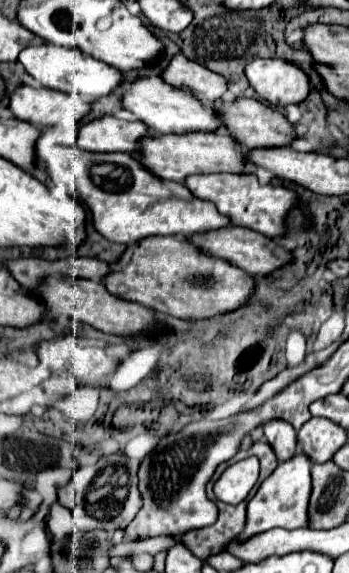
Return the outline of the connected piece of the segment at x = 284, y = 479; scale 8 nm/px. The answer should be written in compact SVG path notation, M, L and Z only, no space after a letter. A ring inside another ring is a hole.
M296 453L292 459L280 463L276 471L260 485L258 493L248 501L248 523L246 531L238 537L252 537L256 533L282 527L282 529L298 529L308 525L308 499L312 493L312 477L310 477L312 461L304 453Z

